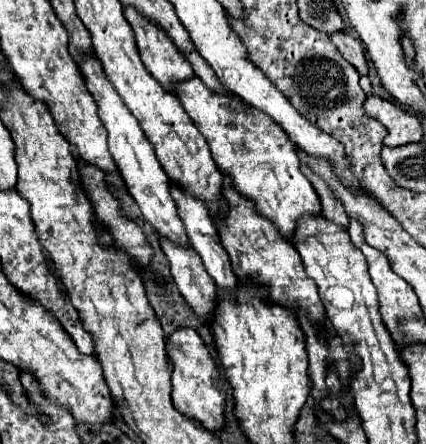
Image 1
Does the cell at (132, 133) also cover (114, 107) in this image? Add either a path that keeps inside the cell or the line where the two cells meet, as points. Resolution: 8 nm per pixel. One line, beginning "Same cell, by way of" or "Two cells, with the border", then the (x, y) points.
Same cell, by way of (122, 120)

